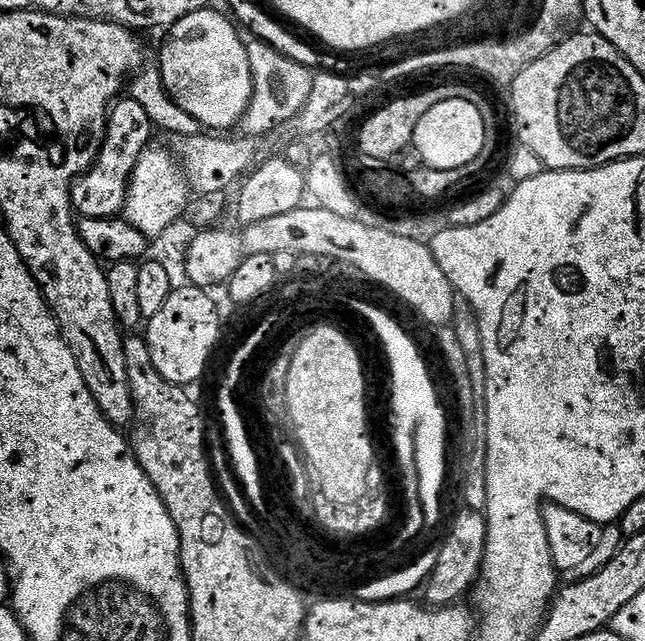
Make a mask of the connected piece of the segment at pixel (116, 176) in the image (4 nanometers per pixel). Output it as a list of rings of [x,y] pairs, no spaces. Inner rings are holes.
[[[124,99],[115,105],[111,113],[106,143],[101,148],[100,155],[79,181],[78,212],[81,217],[106,220],[125,211],[132,176],[135,175],[136,167],[140,162],[136,152],[146,150],[153,143],[154,138],[146,138],[146,136],[154,136],[154,125],[150,114],[136,100]],[[128,166],[135,166],[135,168],[128,168]]]

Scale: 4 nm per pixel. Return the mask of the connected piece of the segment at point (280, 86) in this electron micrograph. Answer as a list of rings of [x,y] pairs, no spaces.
[[[251,39],[247,43],[247,56],[250,58],[253,80],[253,97],[248,112],[242,121],[242,128],[249,137],[265,137],[284,119],[303,109],[310,95],[316,89],[313,71],[307,66],[283,56],[267,43]]]

